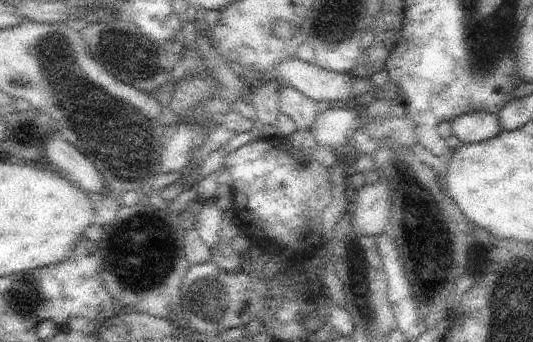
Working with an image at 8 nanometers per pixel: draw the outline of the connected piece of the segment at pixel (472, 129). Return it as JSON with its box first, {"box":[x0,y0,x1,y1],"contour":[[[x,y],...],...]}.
{"box":[451,111,505,143],"contour":[[[476,111],[451,119],[451,135],[464,143],[489,142],[505,130],[499,114]]]}

